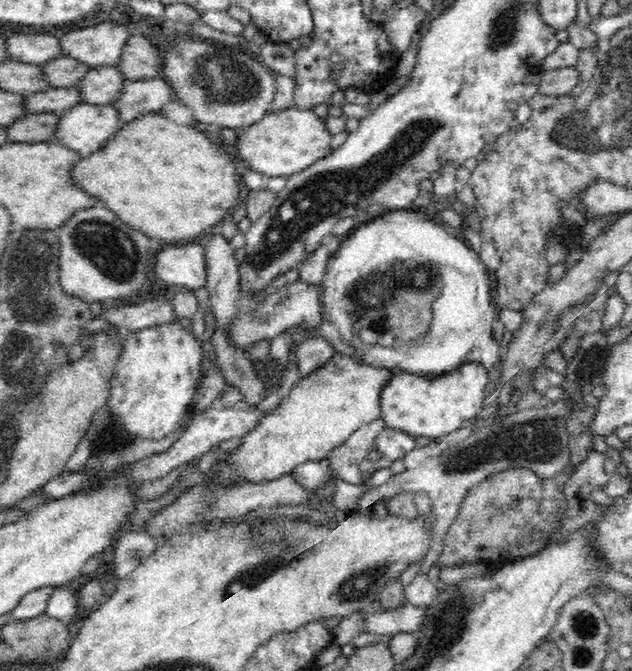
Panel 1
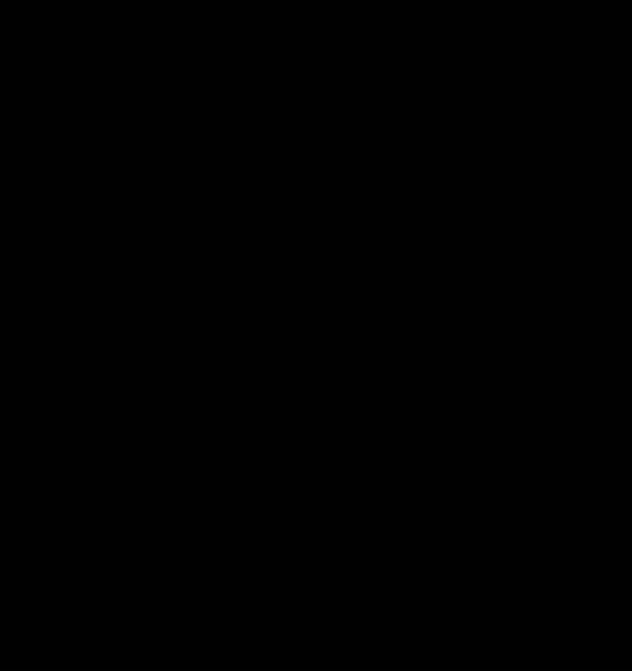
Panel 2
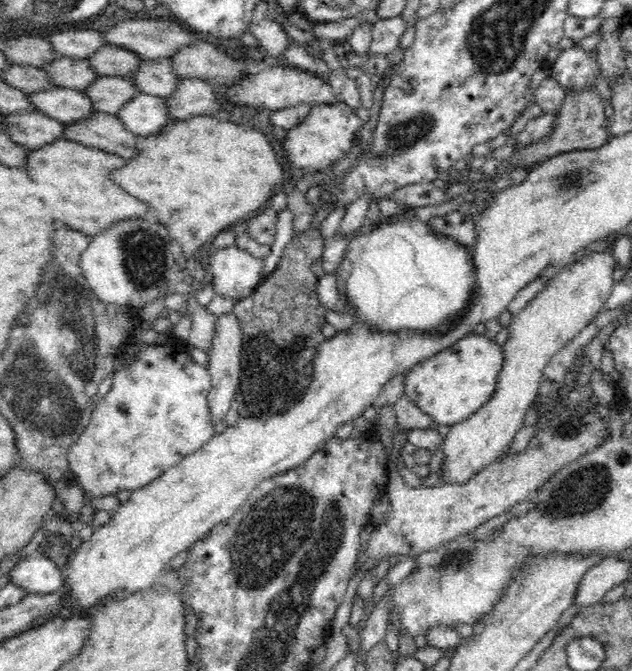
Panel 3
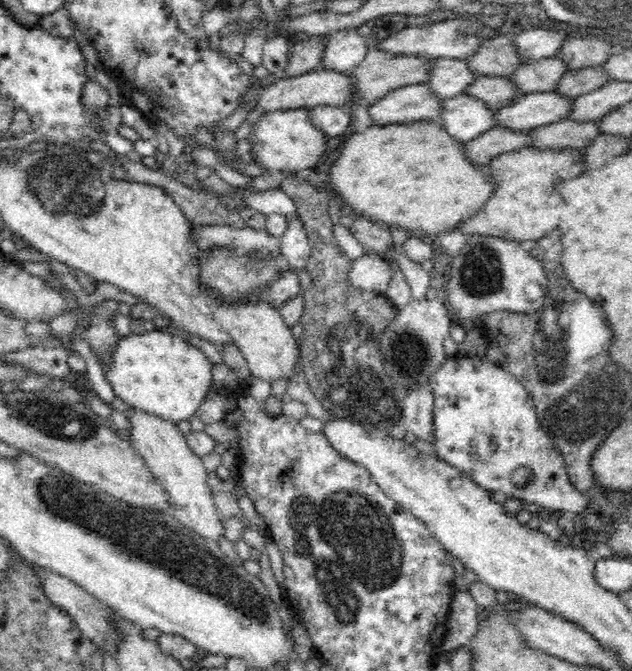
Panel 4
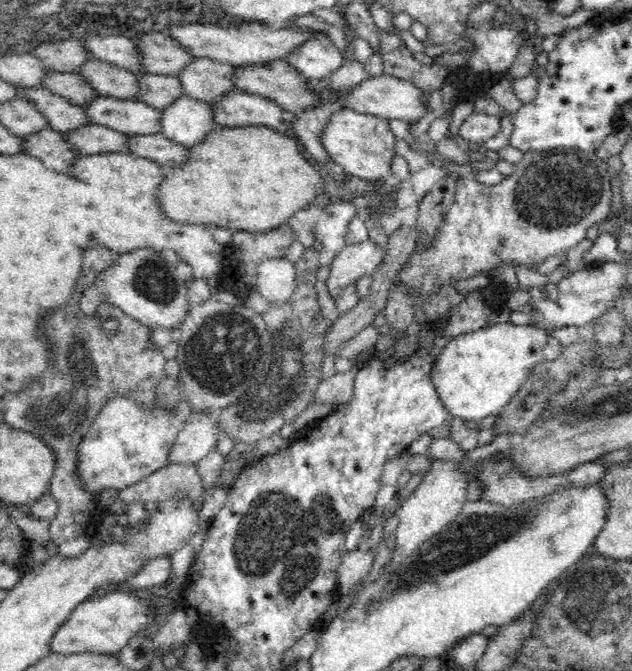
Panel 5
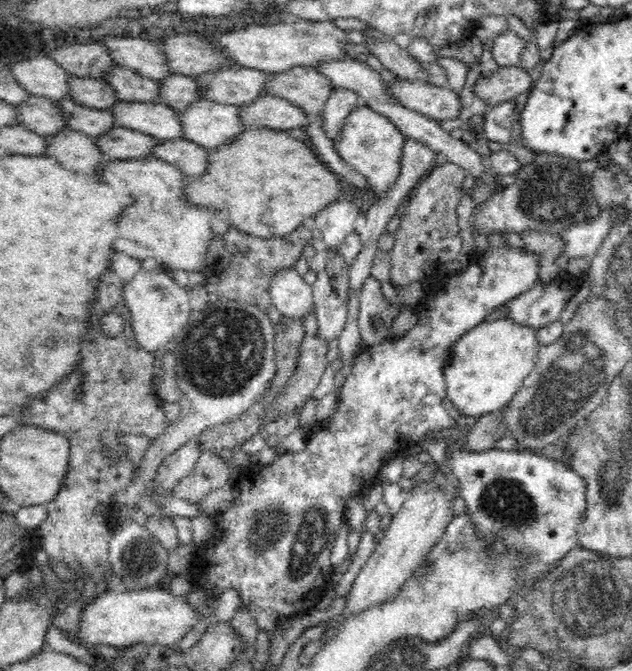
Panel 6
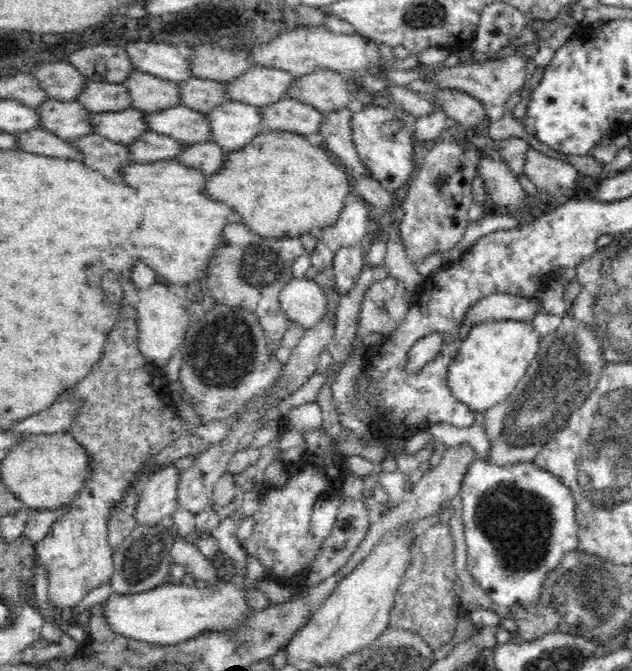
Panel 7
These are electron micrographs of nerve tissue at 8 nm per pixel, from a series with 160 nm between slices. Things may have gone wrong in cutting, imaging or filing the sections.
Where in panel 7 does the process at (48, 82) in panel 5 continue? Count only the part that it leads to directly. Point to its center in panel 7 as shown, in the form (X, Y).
(98, 97)

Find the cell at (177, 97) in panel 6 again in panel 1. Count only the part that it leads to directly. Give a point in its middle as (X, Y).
(52, 100)

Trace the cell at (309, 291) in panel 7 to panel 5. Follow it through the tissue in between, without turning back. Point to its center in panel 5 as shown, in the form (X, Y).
(277, 279)

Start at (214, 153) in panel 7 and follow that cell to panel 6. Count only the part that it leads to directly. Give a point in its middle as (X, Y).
(186, 155)

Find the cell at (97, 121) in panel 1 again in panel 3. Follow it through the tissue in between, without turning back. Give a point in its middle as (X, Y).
(147, 115)

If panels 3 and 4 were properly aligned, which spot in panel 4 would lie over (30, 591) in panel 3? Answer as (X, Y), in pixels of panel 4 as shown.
(601, 591)

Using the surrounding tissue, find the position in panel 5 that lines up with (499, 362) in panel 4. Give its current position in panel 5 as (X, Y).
(132, 362)

